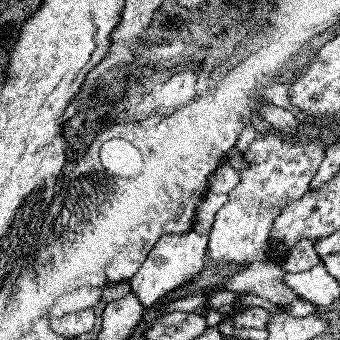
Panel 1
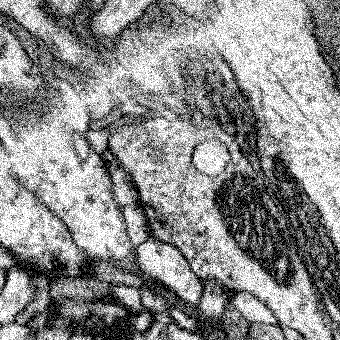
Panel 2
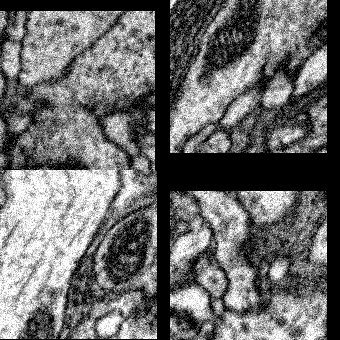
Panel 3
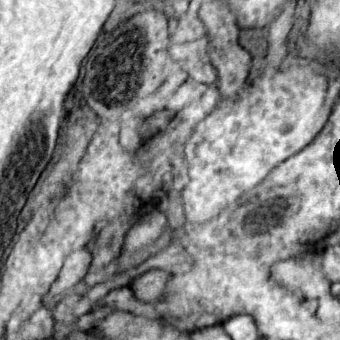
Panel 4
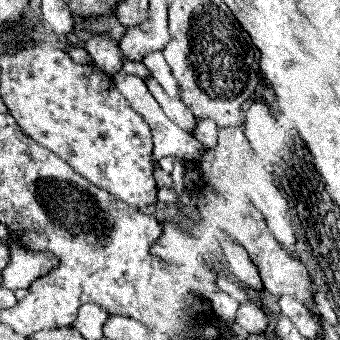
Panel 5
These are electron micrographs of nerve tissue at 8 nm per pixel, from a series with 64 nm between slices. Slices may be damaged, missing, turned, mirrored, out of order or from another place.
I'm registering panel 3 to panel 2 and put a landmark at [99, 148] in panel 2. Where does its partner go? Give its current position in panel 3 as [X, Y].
[221, 334]

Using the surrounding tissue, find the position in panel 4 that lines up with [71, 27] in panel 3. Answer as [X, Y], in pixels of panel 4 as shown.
[236, 174]

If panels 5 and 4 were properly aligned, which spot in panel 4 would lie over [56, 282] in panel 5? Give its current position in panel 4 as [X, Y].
[277, 291]

